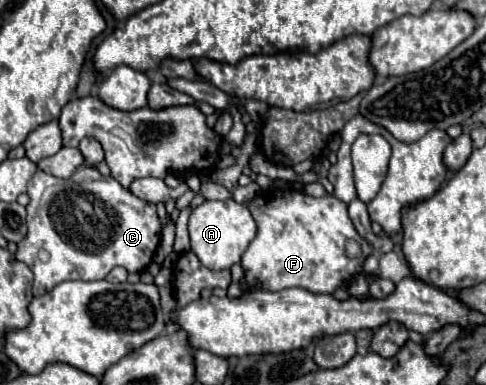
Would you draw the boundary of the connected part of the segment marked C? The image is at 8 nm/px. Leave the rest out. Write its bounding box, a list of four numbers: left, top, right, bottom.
[17,172,161,296]

